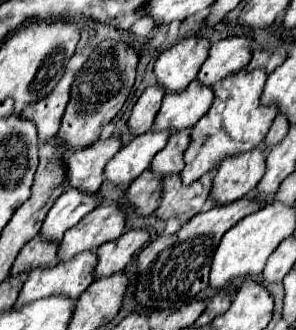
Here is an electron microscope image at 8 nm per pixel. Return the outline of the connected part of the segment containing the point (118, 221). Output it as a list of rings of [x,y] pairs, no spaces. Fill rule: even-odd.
[[[115,203],[99,205],[93,209],[77,227],[71,227],[59,243],[57,257],[59,261],[73,259],[83,251],[95,251],[107,241],[117,239],[125,233],[125,215],[117,209]]]

